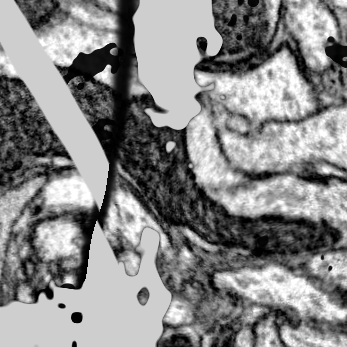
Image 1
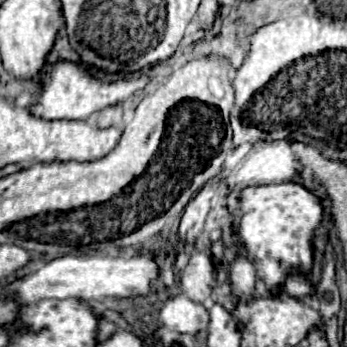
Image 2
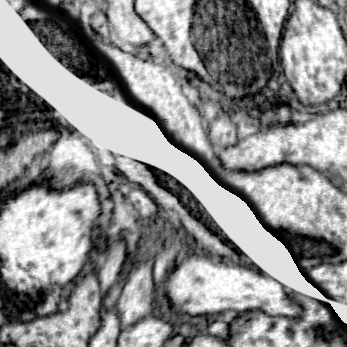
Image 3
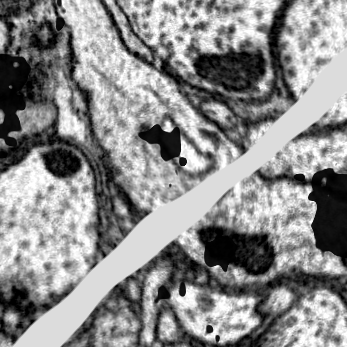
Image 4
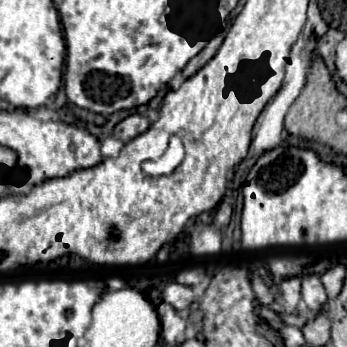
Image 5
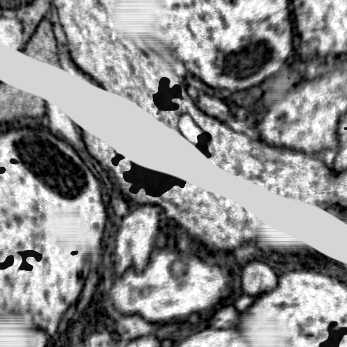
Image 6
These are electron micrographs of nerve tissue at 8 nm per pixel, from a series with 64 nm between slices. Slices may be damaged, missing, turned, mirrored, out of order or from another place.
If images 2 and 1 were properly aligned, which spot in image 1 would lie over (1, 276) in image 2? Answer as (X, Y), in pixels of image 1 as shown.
(334, 285)

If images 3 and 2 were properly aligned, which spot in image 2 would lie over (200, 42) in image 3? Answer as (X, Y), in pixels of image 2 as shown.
(153, 38)

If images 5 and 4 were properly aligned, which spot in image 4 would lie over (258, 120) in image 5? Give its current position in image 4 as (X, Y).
(83, 104)

